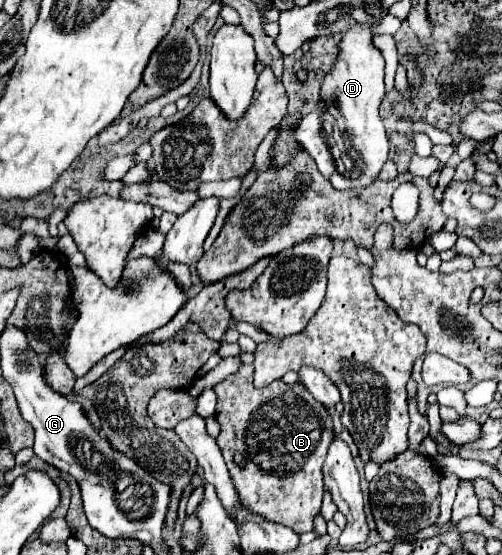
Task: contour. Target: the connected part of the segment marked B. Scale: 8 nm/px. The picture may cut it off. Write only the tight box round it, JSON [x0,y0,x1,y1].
[214,363,334,534]

